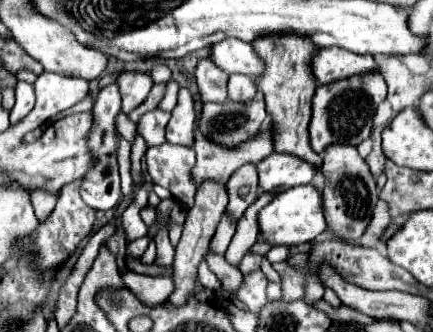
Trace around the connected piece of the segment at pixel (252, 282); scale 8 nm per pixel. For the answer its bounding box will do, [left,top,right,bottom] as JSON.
[237,270,269,315]

